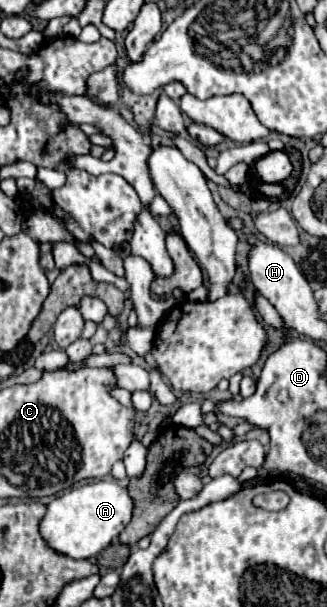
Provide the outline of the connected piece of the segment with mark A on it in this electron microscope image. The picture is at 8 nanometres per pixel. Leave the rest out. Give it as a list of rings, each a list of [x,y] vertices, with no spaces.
[[[98,480],[86,486],[74,488],[62,496],[58,496],[52,504],[48,504],[48,512],[42,520],[40,532],[50,548],[62,552],[70,558],[92,558],[104,548],[112,544],[114,538],[126,528],[132,518],[132,498],[126,488],[116,484],[114,480]]]

